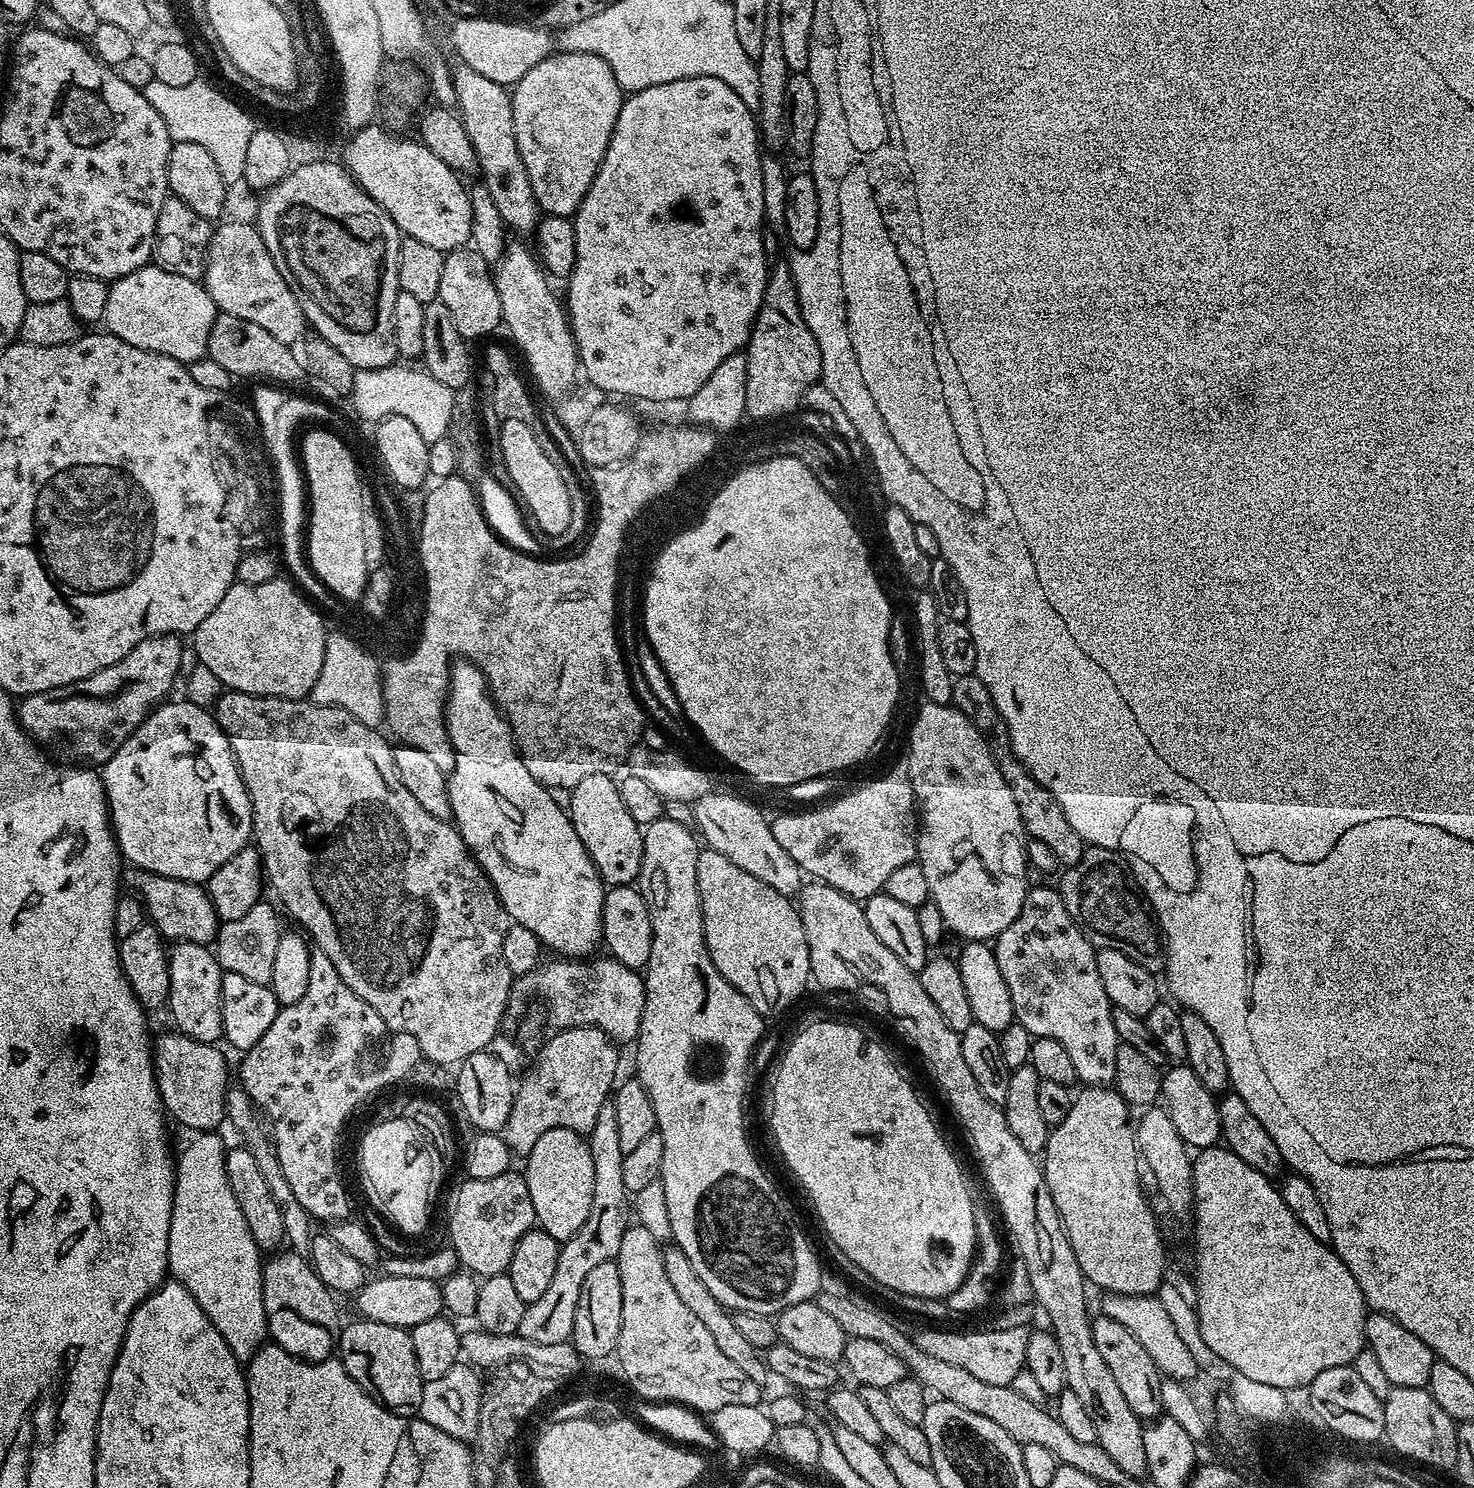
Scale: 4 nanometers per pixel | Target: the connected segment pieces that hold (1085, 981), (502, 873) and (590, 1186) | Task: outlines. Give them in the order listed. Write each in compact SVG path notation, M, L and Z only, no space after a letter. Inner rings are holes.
M1029 887L1018 918L996 937L994 951L1002 978L1006 978L1006 986L1010 986L1015 1023L1026 1026L1033 1038L1054 1038L1054 1042L1065 1048L1074 1062L1076 1079L1081 1085L1111 1085L1116 1079L1116 1059L1121 1045L1114 1030L1113 1006L1108 1000L1106 986L1102 986L1102 978L1098 978L1097 949L1082 934L1074 918L1070 918L1070 910L1066 910L1059 891L1055 887Z
M467 662L453 663L446 705L446 723L452 749L456 751L456 761L452 767L452 771L447 773L448 793L450 794L450 806L452 807L451 823L456 831L460 833L460 837L463 838L464 845L467 846L469 853L476 859L481 870L488 876L489 882L496 890L496 895L500 898L500 904L508 912L509 921L513 924L526 926L526 930L531 930L539 938L541 945L547 951L549 948L550 951L554 952L552 954L555 954L557 957L591 957L595 953L592 951L595 950L596 944L598 948L602 940L602 906L604 905L606 885L600 879L600 875L590 858L590 854L586 854L586 846L582 846L582 838L578 838L578 830L574 830L572 820L568 816L567 811L562 807L561 801L559 804L552 797L555 795L545 788L544 785L539 784L534 778L534 774L530 774L530 770L526 770L524 759L516 751L516 746L512 739L512 729L508 727L508 721L504 719L500 709L496 707L492 699L492 693L488 690L488 680L474 664Z
M559 1128L546 1130L538 1142L534 1142L534 1150L526 1157L528 1169L522 1175L530 1190L530 1202L534 1202L536 1222L550 1238L561 1242L569 1240L578 1230L582 1230L582 1222L590 1215L590 1201L594 1198L594 1158L590 1158L590 1146L581 1133Z

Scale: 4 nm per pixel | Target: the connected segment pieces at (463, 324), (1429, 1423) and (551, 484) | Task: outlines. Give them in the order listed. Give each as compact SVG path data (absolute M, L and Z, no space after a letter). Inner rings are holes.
M470 246L463 248L455 248L453 252L444 253L444 261L442 262L442 283L439 284L439 299L446 306L446 310L450 310L450 314L454 318L454 326L458 326L458 334L462 334L465 340L475 342L479 336L488 336L497 327L502 324L502 302L498 302L498 290L496 289L496 277L493 269L486 262L486 258L482 258L482 254L478 254Z
M1392 1388L1383 1403L1384 1436L1392 1443L1394 1451L1401 1452L1408 1460L1417 1460L1418 1463L1429 1464L1432 1468L1455 1469L1458 1458L1456 1424L1446 1414L1446 1410L1442 1410L1438 1402L1434 1402L1427 1388Z
M510 418L499 426L501 427L500 456L504 459L505 470L508 471L507 483L522 501L532 524L542 526L546 534L555 536L562 534L572 526L572 503L570 494L566 491L566 482L562 482L562 474L558 474L554 462L550 462L550 457L543 452L534 430L530 430L526 422L518 422L518 418Z

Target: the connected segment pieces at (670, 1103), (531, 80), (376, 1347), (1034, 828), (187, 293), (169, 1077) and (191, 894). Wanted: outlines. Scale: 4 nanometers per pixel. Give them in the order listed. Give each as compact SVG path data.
M670 819L659 820L647 825L643 829L644 853L642 854L642 870L638 887L646 906L650 910L650 922L652 923L652 941L650 942L650 958L647 968L643 969L644 993L646 1002L642 1010L642 1022L640 1023L640 1035L634 1041L636 1047L636 1072L635 1079L642 1082L642 1086L648 1091L650 1102L654 1106L656 1126L662 1138L662 1170L660 1171L660 1184L666 1190L666 1210L670 1210L670 1230L675 1247L680 1248L698 1277L706 1284L708 1290L723 1308L733 1313L749 1312L750 1314L762 1314L763 1316L779 1317L790 1306L798 1306L802 1302L812 1300L821 1291L820 1285L820 1260L808 1241L808 1236L796 1225L792 1212L788 1209L786 1201L780 1197L776 1184L764 1173L758 1157L752 1153L748 1145L748 1136L744 1133L744 1087L748 1084L748 1067L752 1064L752 1051L764 1032L765 1017L743 994L734 990L722 974L718 974L718 966L710 958L710 950L706 946L704 937L704 919L702 918L702 906L698 894L698 854L702 851L693 829L687 824L679 824Z
M557 52L531 68L511 89L510 95L518 150L530 178L530 190L534 190L534 198L541 213L575 217L608 149L612 131L618 122L618 114L626 99L624 89L618 86L610 66L606 66L602 58L594 54Z
M356 1318L353 1324L348 1324L345 1328L343 1325L339 1329L338 1359L346 1374L350 1374L350 1378L354 1378L354 1382L358 1382L364 1392L380 1401L385 1408L419 1409L425 1380L418 1370L418 1358L414 1358L414 1342L409 1329Z
M979 675L958 676L954 679L954 694L952 695L953 708L957 708L966 718L970 718L973 726L984 735L985 742L988 743L988 749L992 751L992 757L996 759L996 765L1002 770L1002 778L1010 786L1014 794L1014 802L1018 802L1018 814L1022 814L1024 831L1031 839L1050 846L1050 851L1058 858L1061 866L1076 864L1082 858L1086 842L1080 837L1080 832L1070 826L1066 814L1062 814L1062 806L1046 790L1045 784L1040 783L1037 777L1024 768L1024 761L1016 757L1016 749L1010 742L1008 733L1008 721L1002 718L1000 705L994 702L992 690L987 688L983 679Z
M151 262L111 281L103 327L113 336L142 350L166 354L185 366L207 357L210 326L218 309L199 279L191 280L162 270Z
M178 1030L171 1031L155 1037L152 1045L152 1065L164 1111L182 1127L193 1128L191 1131L196 1134L219 1129L226 1120L224 1103L230 1087L225 1049L183 1036Z
M131 866L121 871L121 881L125 887L129 887L129 891L139 892L149 921L167 941L190 941L207 945L215 941L218 927L216 911L203 885L182 879L167 879L155 872L144 872Z

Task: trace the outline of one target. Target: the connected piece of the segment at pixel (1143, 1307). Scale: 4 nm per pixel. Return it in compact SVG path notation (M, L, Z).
M1107 1295L1101 1308L1103 1315L1114 1318L1121 1322L1145 1347L1150 1358L1154 1359L1154 1364L1158 1366L1161 1375L1167 1379L1174 1379L1181 1382L1189 1382L1197 1373L1200 1372L1199 1359L1195 1351L1182 1338L1174 1327L1174 1322L1167 1316L1160 1300L1157 1297L1138 1296L1138 1295Z

